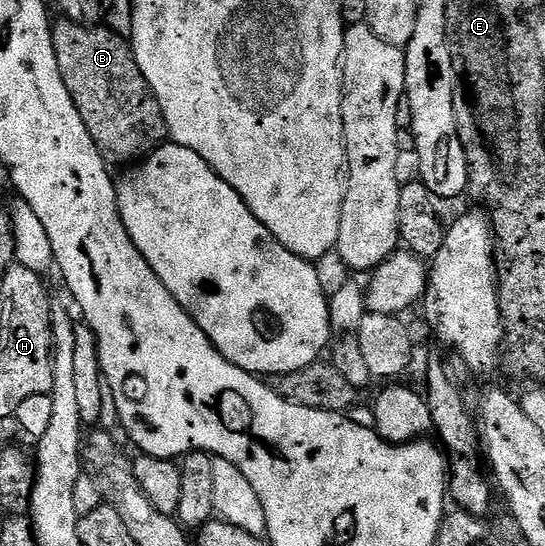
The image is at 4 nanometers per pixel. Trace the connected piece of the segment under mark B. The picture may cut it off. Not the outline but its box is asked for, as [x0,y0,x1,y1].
[51,17,169,164]

